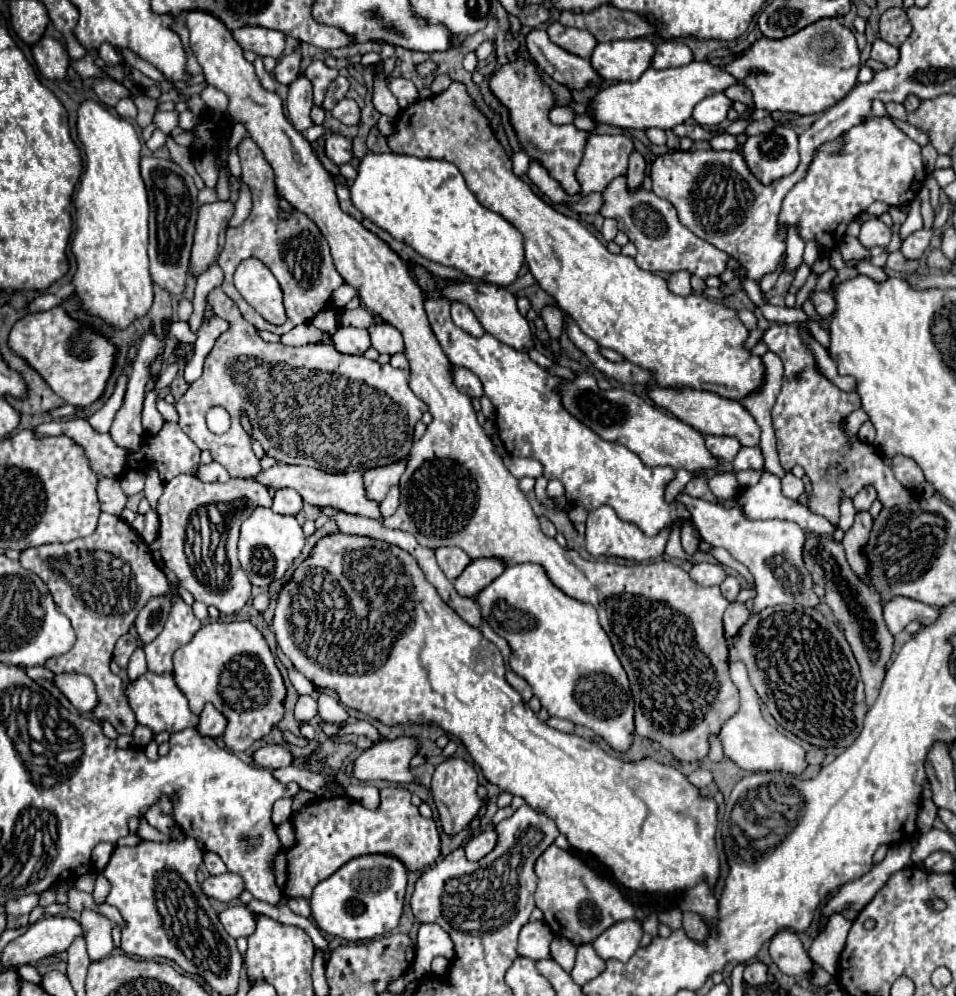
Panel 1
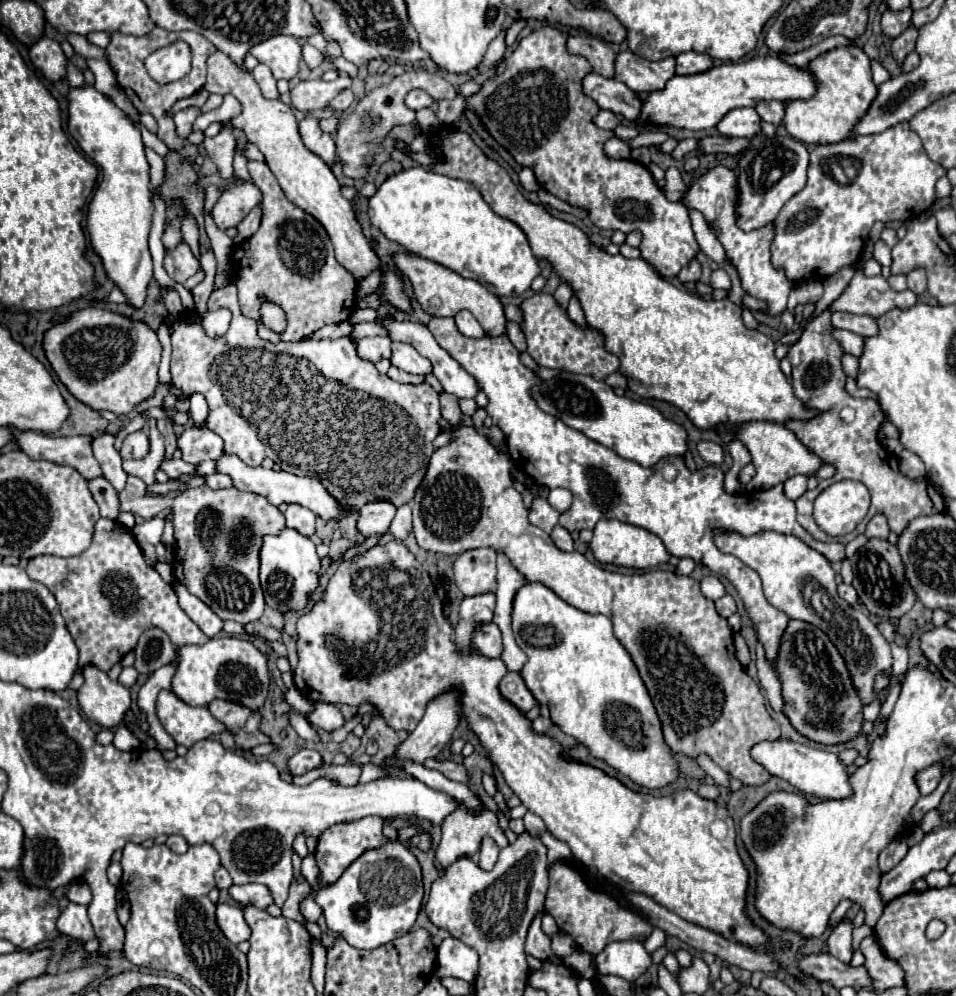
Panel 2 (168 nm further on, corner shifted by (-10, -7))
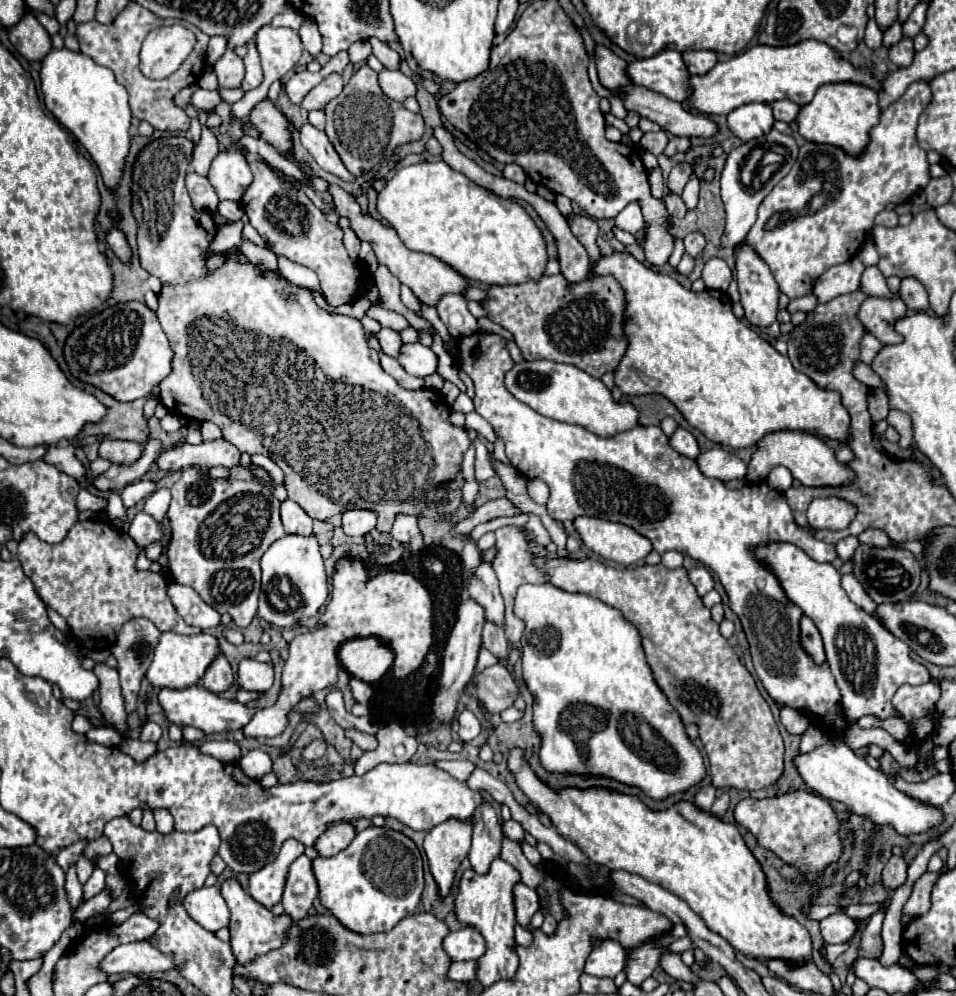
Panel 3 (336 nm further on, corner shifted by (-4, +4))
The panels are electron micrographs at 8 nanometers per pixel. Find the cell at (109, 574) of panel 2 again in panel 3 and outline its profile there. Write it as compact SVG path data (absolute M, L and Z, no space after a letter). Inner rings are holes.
M100 521L76 523L66 539L56 545L40 541L34 533L26 533L18 543L18 561L34 583L36 593L66 619L86 649L110 649L120 627L132 617L146 617L160 631L176 631L182 635L200 633L198 627L186 625L176 613L166 593L164 577L136 569L138 553L140 549L130 535Z

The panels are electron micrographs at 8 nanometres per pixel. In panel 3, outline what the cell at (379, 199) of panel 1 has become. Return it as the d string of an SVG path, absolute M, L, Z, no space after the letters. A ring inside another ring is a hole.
M424 161L398 169L378 195L378 211L396 229L408 249L434 255L466 279L486 285L518 285L538 281L546 271L548 253L544 235L526 209L516 199L504 199L476 185L444 161Z

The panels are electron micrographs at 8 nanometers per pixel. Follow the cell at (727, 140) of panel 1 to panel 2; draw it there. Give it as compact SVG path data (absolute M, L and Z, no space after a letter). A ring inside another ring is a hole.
M688 138L688 140L682 140L682 142L678 142L678 146L676 146L676 150L672 152L672 156L674 158L684 158L684 154L698 154L700 152L700 146L698 146L698 138Z

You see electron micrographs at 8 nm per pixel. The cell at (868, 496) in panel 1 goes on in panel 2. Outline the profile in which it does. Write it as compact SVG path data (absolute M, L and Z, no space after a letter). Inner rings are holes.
M876 514L870 518L866 526L868 538L888 538L888 522L884 522L884 514Z

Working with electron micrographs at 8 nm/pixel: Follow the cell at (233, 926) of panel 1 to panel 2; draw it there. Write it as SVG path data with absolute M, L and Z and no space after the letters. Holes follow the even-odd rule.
M218 904L216 906L216 920L218 920L218 926L224 932L224 936L234 944L248 940L252 934L252 930L248 930L248 924L244 922L242 908L238 908L238 906Z

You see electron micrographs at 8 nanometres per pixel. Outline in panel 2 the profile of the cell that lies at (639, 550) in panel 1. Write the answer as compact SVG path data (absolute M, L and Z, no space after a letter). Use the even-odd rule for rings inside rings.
M600 520L596 524L590 548L594 552L594 558L602 564L606 562L606 564L638 568L638 570L652 568L652 566L658 566L658 564L664 564L664 562L670 560L670 554L668 554L666 546L652 532L648 532L644 528L636 528L632 524L616 522L616 520Z

